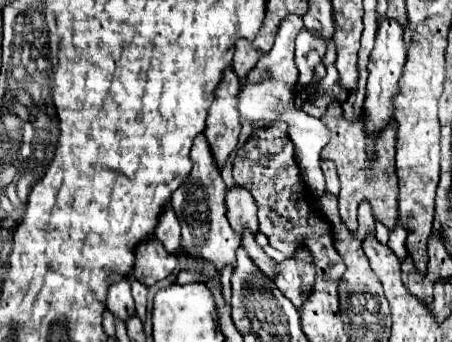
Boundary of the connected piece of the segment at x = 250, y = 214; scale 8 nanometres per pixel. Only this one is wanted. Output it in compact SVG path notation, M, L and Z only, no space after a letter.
M231 187L227 191L225 205L229 211L229 223L239 237L243 237L245 231L251 235L257 233L257 207L247 191L241 187Z

